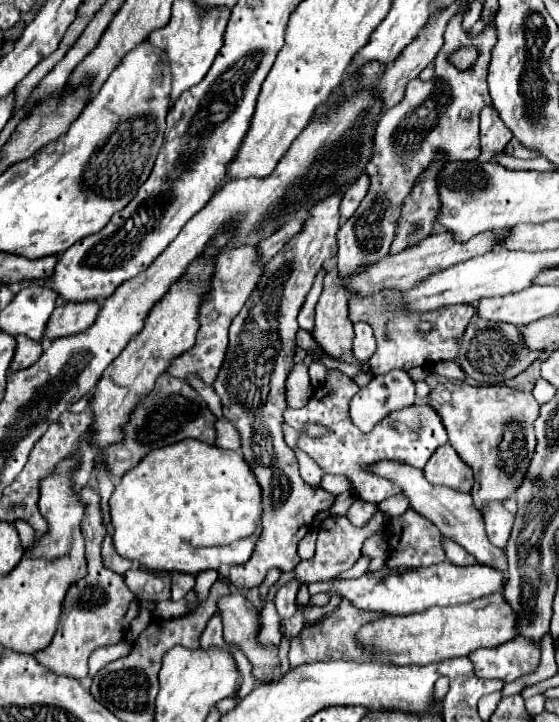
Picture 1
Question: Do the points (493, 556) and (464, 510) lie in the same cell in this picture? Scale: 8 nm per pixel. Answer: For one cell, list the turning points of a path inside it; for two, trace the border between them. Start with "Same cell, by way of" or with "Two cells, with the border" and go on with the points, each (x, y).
Same cell, by way of (477, 535)

